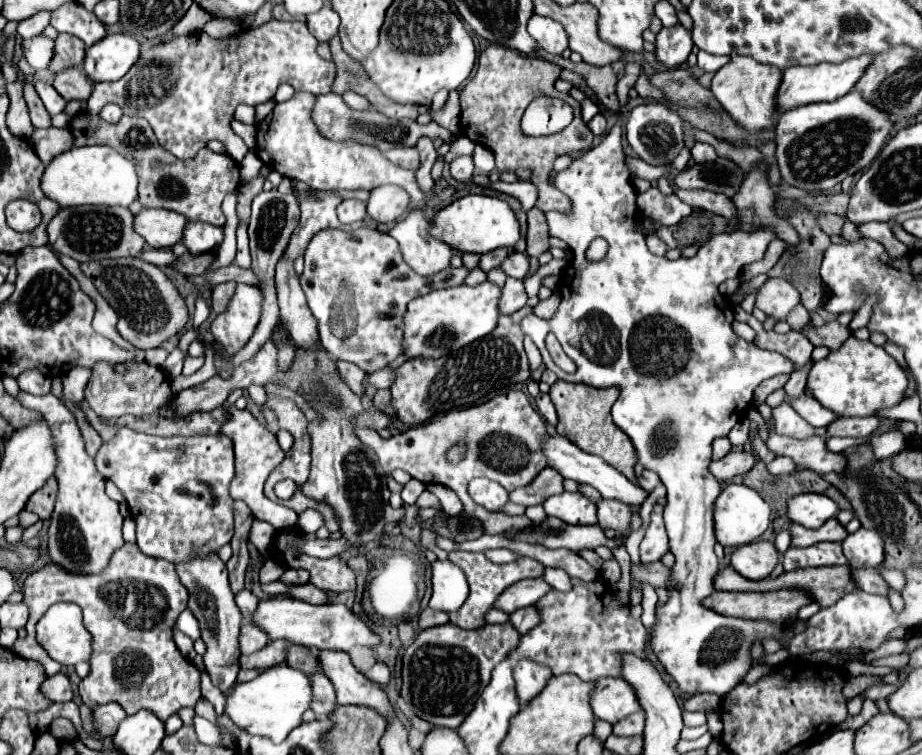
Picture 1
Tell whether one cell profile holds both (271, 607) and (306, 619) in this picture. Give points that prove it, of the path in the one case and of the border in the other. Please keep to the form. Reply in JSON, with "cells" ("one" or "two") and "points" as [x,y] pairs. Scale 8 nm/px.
{"cells":"one","points":[[288,615]]}

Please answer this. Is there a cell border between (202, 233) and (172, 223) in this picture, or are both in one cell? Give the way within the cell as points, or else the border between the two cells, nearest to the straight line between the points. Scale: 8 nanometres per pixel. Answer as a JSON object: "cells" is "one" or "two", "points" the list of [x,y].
{"cells":"two","points":[[181,243],[181,241],[183,241],[184,228],[187,227],[187,223],[189,221]]}

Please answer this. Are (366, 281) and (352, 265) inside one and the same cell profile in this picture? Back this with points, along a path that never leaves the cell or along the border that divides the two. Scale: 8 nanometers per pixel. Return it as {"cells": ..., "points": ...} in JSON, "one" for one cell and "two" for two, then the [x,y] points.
{"cells":"one","points":[[358,273]]}

